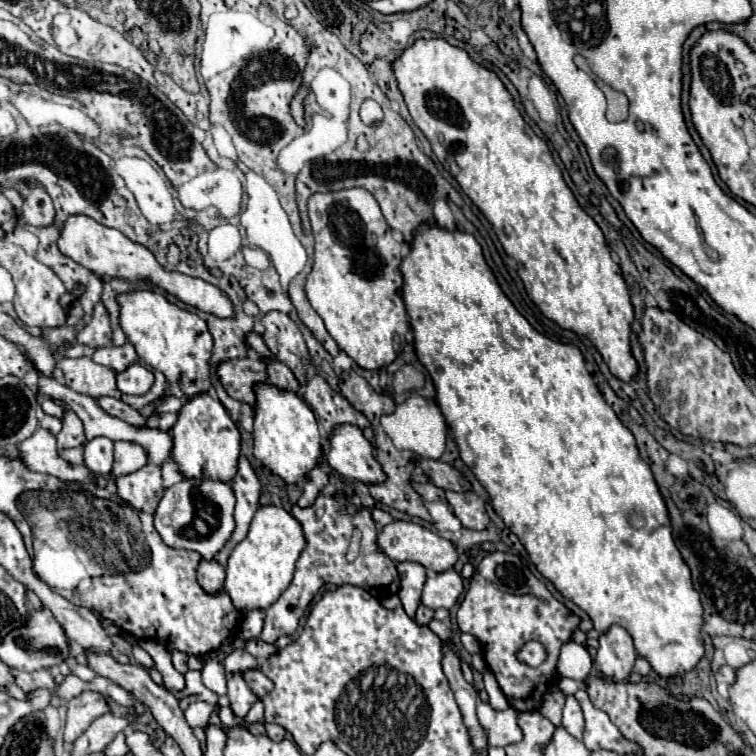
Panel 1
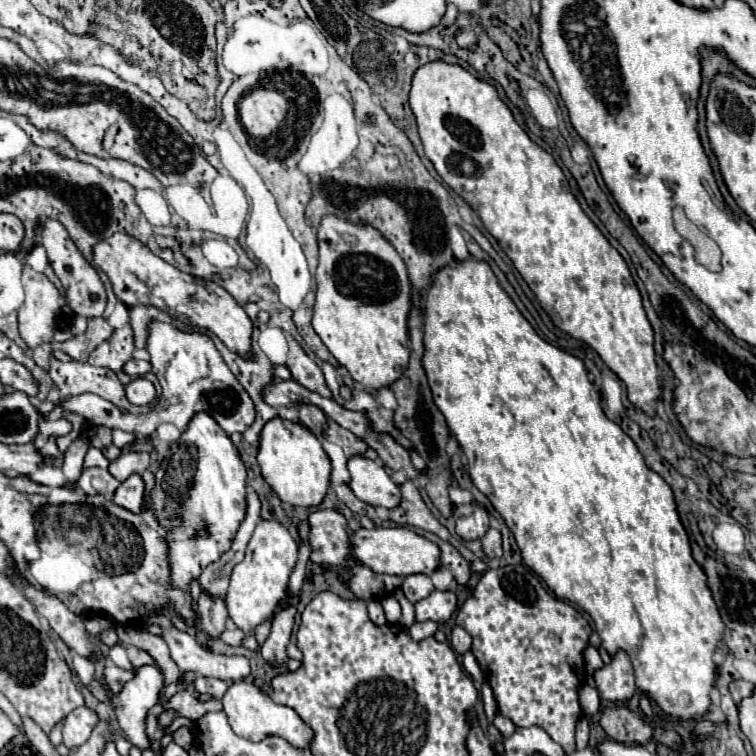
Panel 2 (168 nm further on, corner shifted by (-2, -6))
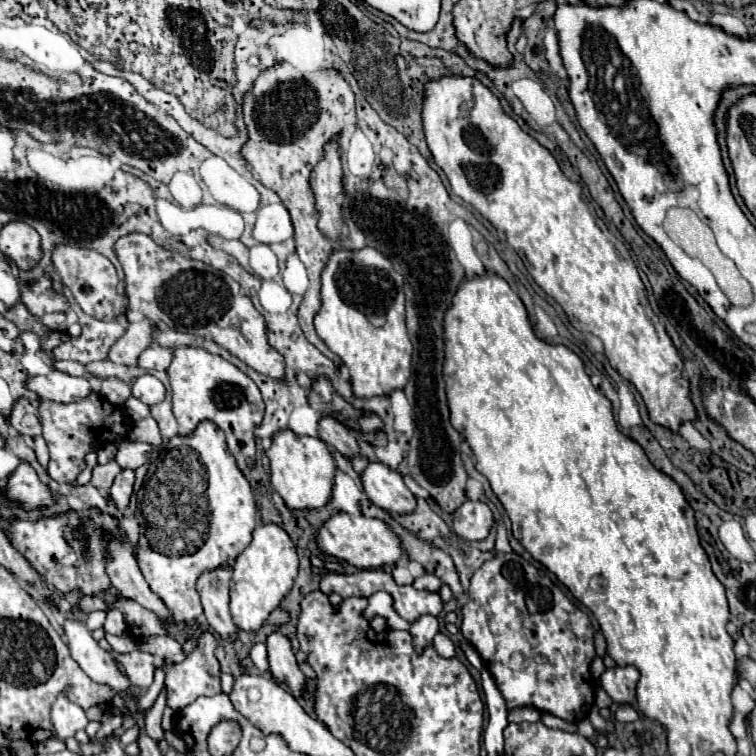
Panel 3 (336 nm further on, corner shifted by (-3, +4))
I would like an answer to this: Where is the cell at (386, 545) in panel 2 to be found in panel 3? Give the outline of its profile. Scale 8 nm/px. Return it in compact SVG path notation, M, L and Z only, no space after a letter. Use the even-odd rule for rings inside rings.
M345 512L333 514L315 532L315 542L317 542L317 548L325 556L337 558L337 560L341 560L349 566L355 566L355 568L383 568L387 564L399 562L399 558L403 556L401 542L391 532L391 528L377 518L367 518L363 514L359 514L359 516L351 516L351 514L345 514Z

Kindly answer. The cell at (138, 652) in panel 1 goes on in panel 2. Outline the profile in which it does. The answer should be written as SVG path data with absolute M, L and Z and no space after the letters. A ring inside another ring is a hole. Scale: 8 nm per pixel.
M140 666L136 668L136 674L130 682L124 684L120 694L110 694L110 700L116 708L118 724L124 730L126 738L142 748L150 746L150 738L146 734L146 712L152 708L158 700L158 692L164 686L164 674L156 666Z

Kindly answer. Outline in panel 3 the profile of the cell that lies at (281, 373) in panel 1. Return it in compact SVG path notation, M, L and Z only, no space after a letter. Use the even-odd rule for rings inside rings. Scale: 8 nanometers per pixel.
M321 418L319 420L319 436L327 446L331 446L333 450L337 450L339 454L343 454L349 460L359 454L357 438L351 434L351 430L347 426L343 426L335 418Z

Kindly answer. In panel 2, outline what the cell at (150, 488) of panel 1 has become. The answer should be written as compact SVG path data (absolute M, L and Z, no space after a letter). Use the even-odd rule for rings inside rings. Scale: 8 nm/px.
M132 474L126 482L120 484L120 488L114 494L114 502L134 514L142 512L144 504L144 480L140 474Z

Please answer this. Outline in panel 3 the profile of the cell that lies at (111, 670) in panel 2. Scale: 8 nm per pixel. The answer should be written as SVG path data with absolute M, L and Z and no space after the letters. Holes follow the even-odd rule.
M133 650L129 654L117 654L117 660L125 666L125 672L133 684L147 688L153 682L155 658L149 652Z

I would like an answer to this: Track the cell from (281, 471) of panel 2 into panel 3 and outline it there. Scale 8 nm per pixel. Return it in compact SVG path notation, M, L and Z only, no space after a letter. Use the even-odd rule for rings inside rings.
M283 430L275 436L267 456L271 460L271 485L289 510L323 508L331 500L337 466L321 438L297 436L291 430Z

